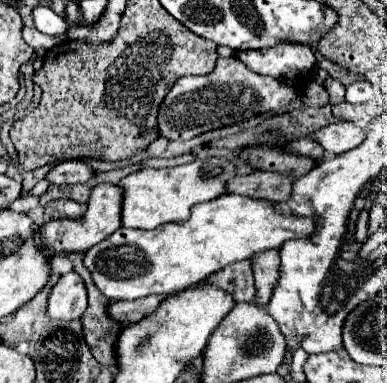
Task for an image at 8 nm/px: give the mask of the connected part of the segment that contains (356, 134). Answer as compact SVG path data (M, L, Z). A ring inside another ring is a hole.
M341 120L335 124L329 124L313 134L313 138L331 154L343 154L347 150L357 148L365 138L367 130L359 128L355 122Z

